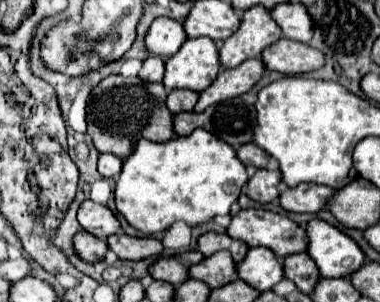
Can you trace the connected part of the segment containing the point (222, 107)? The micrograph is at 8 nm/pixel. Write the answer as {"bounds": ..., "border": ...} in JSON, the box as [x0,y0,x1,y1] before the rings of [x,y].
{"bounds":[173,97,257,149],"border":[[[241,97],[211,105],[203,113],[177,113],[173,117],[173,127],[177,135],[189,135],[197,127],[207,127],[209,133],[221,137],[235,149],[253,141],[253,129],[257,125],[257,111],[247,105]]]}

